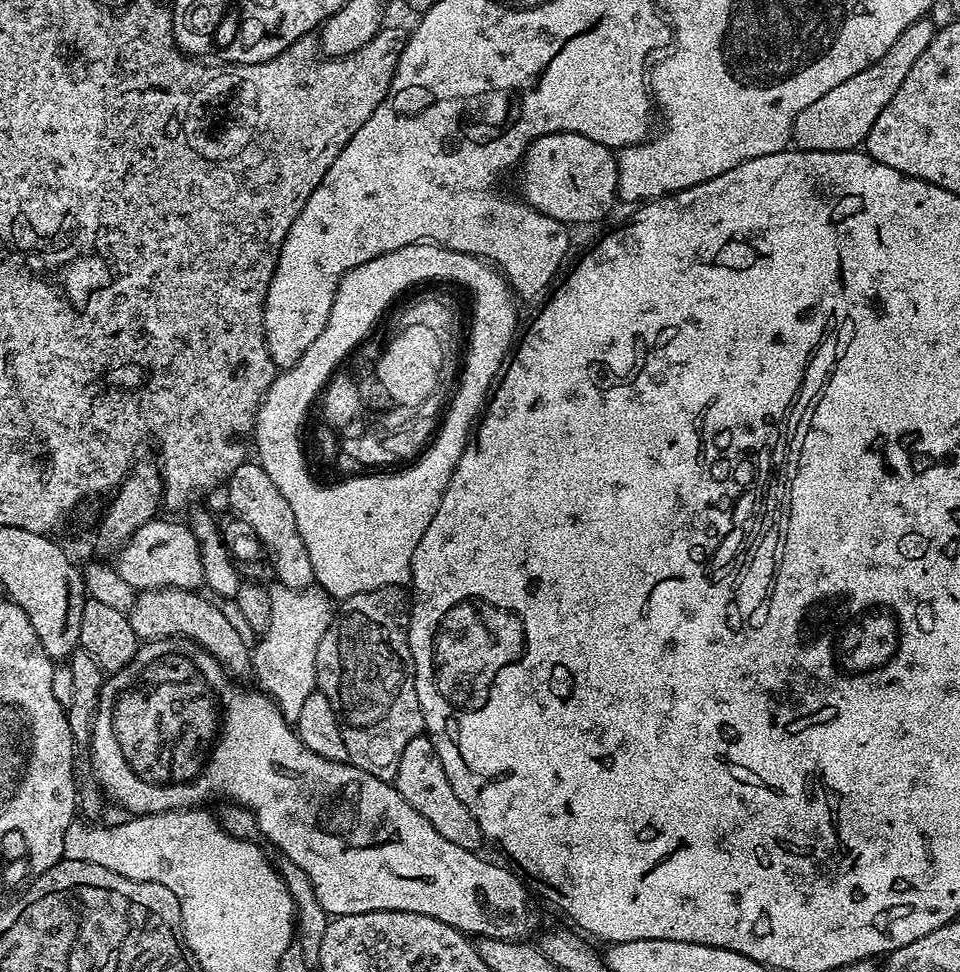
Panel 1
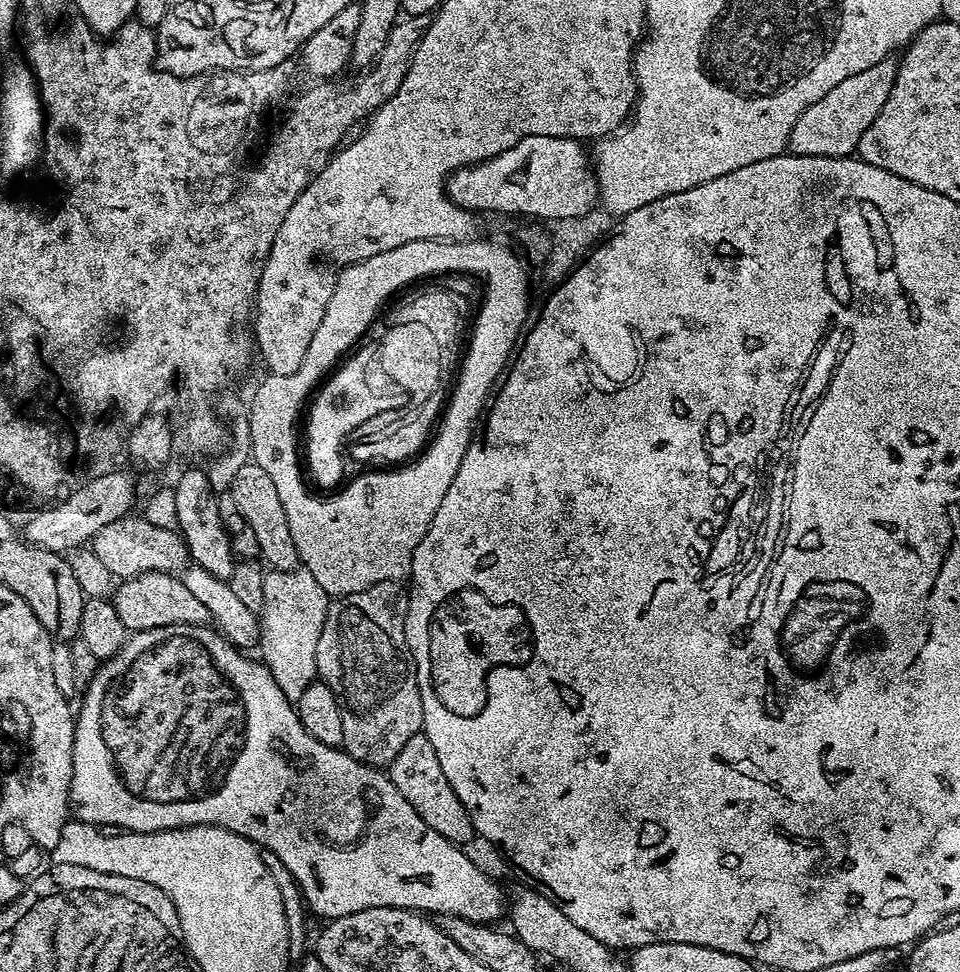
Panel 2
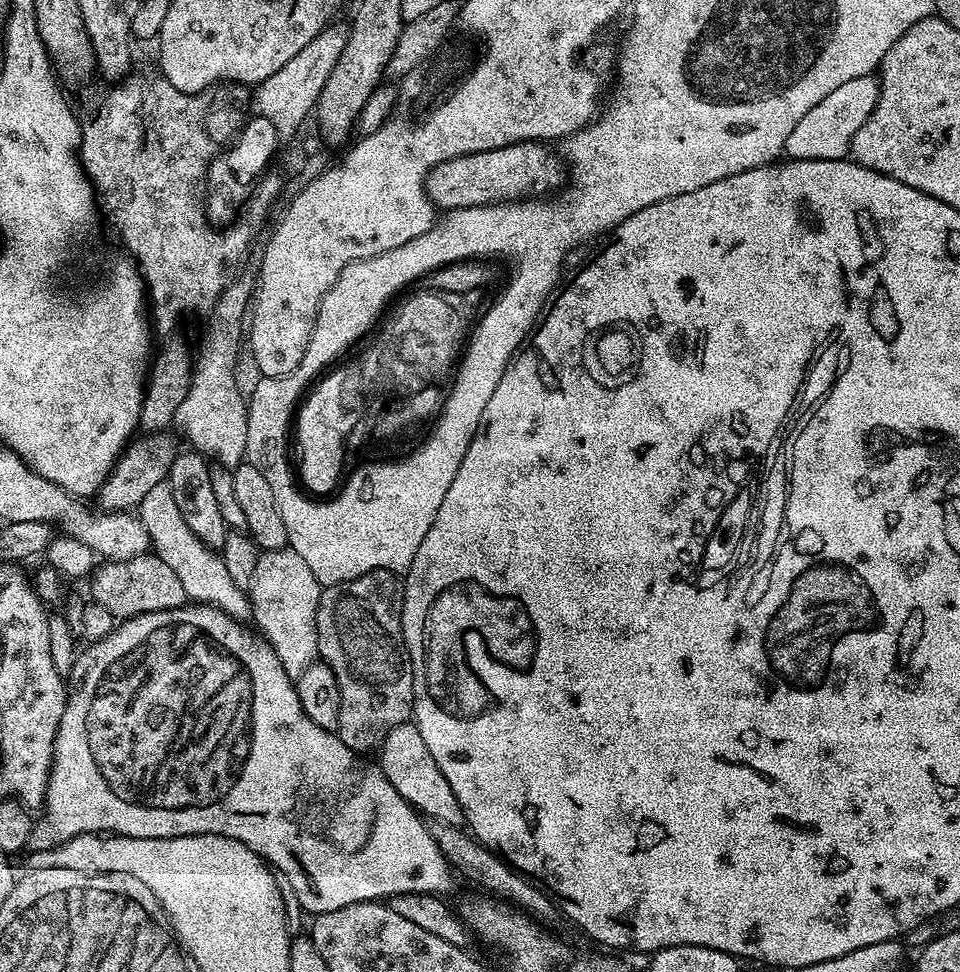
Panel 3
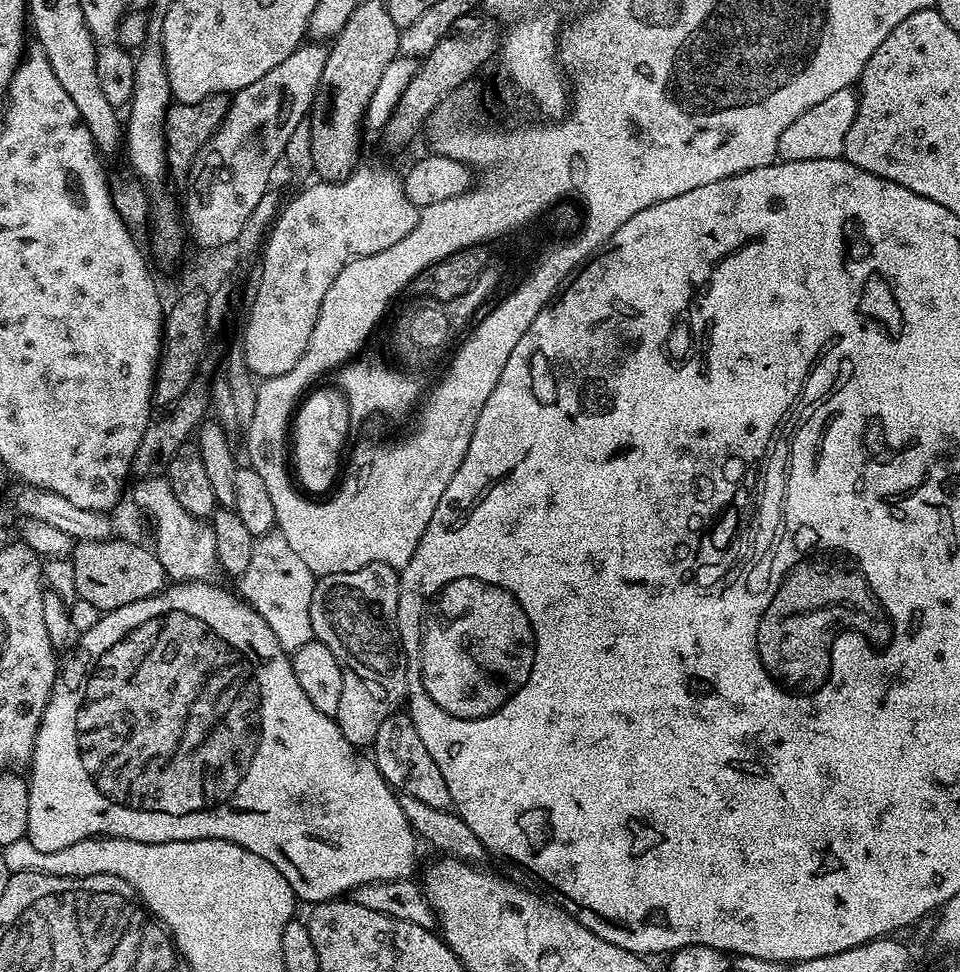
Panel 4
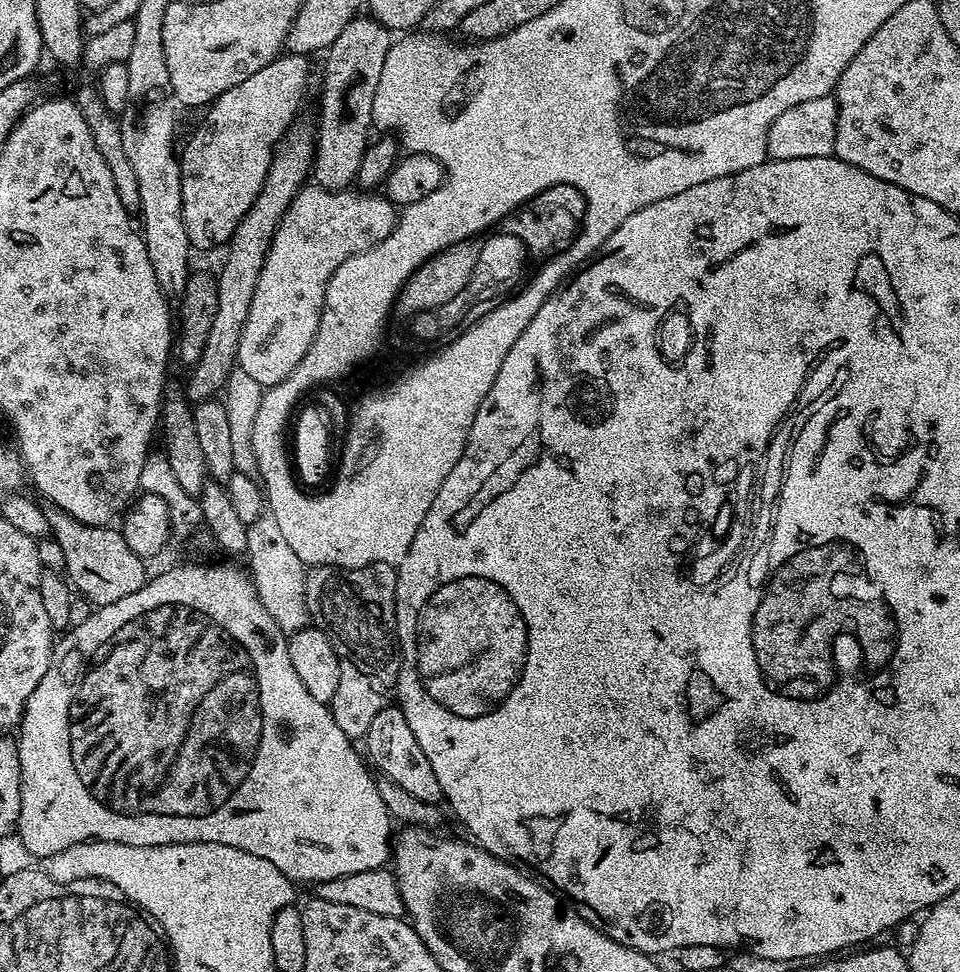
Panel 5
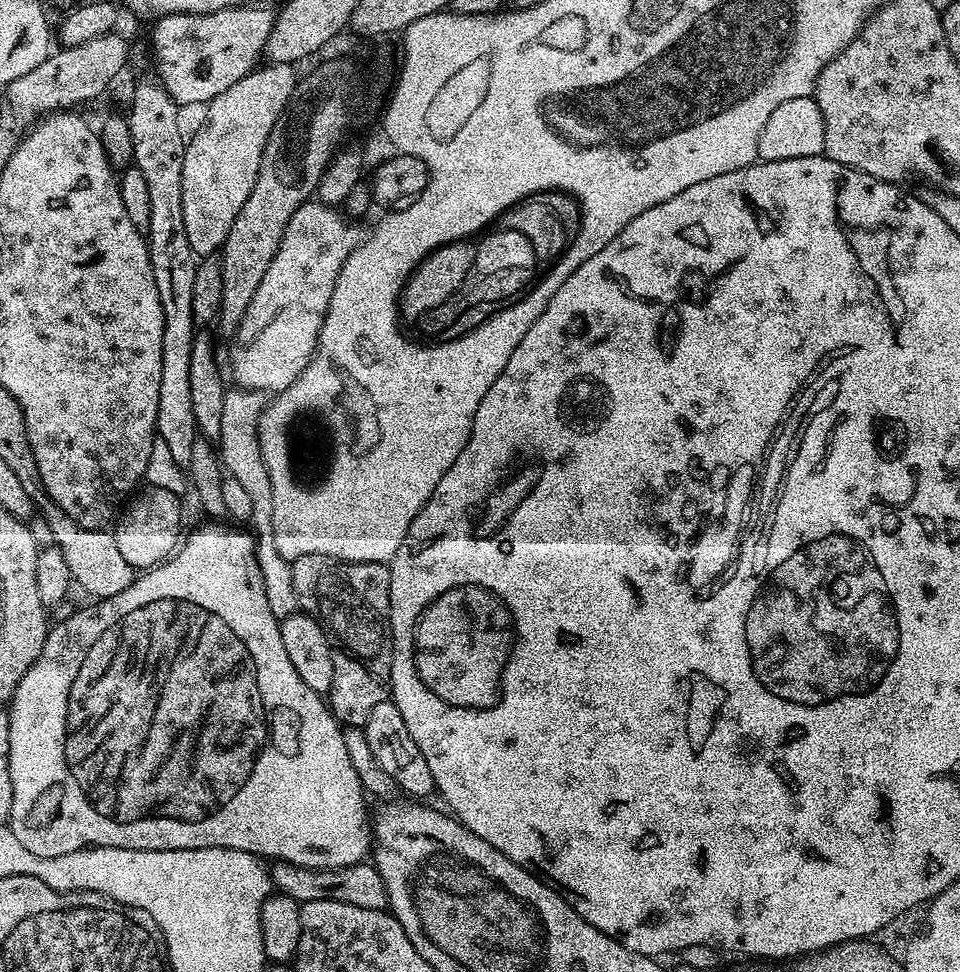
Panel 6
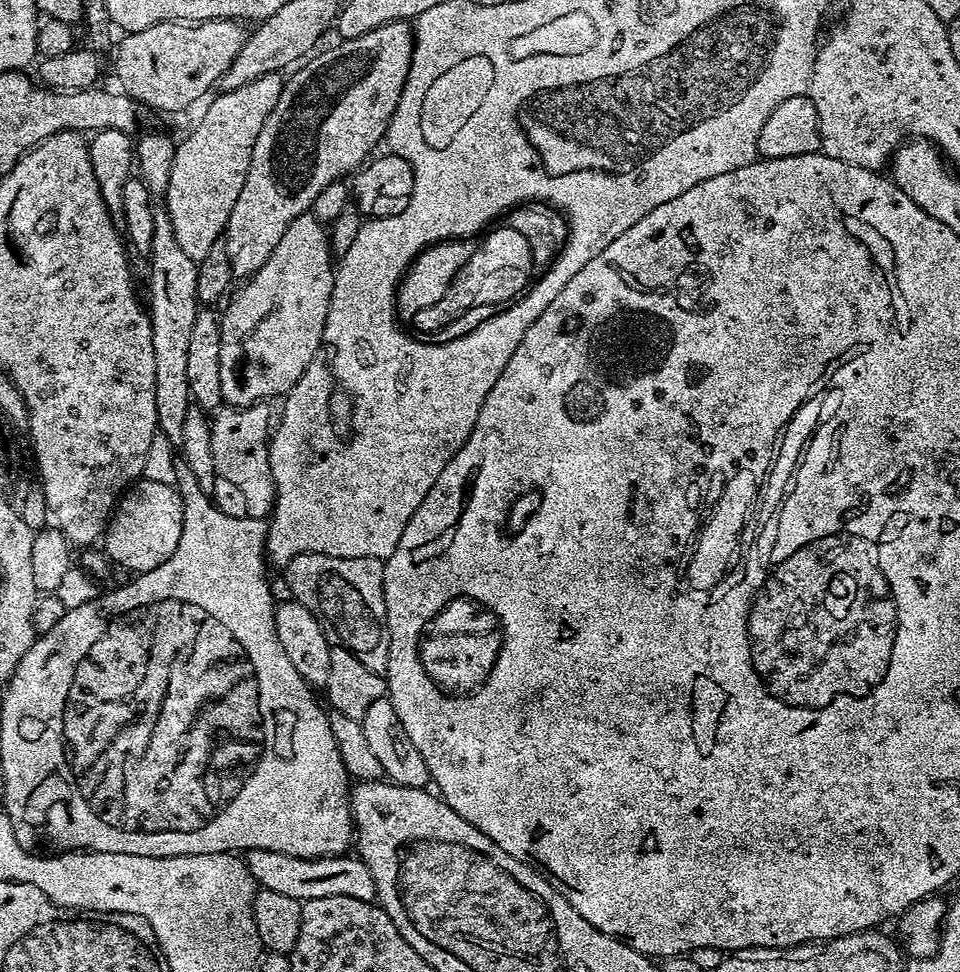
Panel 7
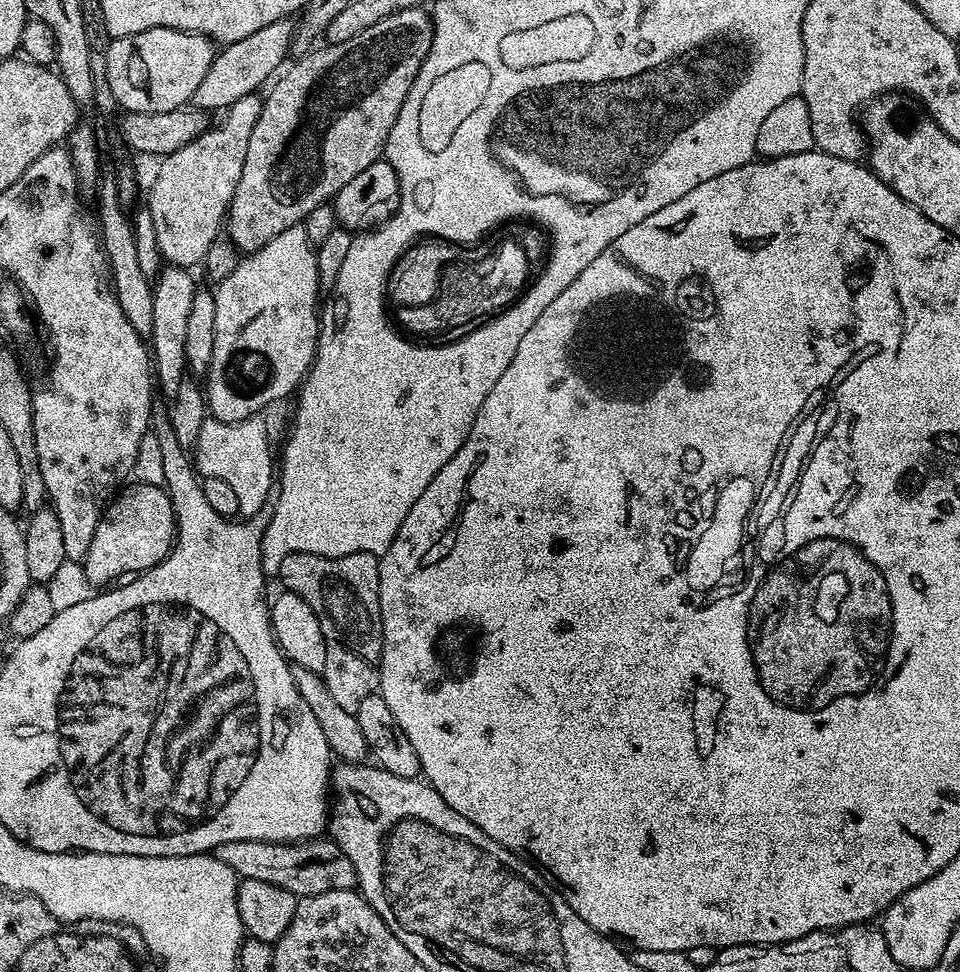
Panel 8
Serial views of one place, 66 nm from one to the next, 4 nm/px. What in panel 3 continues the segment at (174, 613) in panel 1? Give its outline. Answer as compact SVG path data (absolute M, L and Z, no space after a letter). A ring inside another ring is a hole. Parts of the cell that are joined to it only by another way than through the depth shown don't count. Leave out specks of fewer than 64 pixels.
M155 554L135 556L129 560L109 560L101 563L90 576L91 599L98 606L106 606L117 620L129 620L138 614L180 608L186 603L182 583L162 558Z

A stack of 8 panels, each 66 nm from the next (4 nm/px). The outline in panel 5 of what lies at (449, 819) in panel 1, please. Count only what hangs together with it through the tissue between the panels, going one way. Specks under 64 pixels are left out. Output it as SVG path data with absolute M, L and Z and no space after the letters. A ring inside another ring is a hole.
M400 707L383 708L374 717L374 722L370 722L366 743L368 743L367 759L380 776L390 778L390 782L398 782L398 786L402 786L406 794L414 794L414 798L422 798L422 802L441 803L442 786L438 786L434 766L430 766L430 758L422 754L422 746L418 746L418 738L414 738L410 722L406 722L406 714L402 714Z

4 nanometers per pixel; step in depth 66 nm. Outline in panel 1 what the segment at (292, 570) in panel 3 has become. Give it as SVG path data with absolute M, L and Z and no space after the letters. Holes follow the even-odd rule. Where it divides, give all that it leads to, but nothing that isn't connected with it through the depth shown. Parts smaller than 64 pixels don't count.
M279 582L273 585L268 588L270 626L259 637L252 652L252 672L260 679L259 687L272 697L285 718L294 722L306 698L317 691L318 642L322 642L326 630L332 625L334 601L327 592L316 586L291 588Z

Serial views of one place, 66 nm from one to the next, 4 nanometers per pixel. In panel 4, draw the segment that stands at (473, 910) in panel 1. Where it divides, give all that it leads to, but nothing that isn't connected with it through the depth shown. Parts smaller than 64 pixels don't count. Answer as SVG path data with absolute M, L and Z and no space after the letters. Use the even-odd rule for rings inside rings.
M192 580L173 583L155 596L103 613L94 626L79 633L80 641L75 641L74 647L67 653L69 656L65 660L63 657L59 665L58 675L52 684L52 696L44 705L34 742L30 761L32 773L26 776L30 794L26 839L32 843L34 850L43 852L62 850L62 846L74 846L74 842L91 840L94 836L117 836L147 844L191 840L234 842L242 846L242 850L250 850L250 854L266 858L266 862L270 862L270 866L286 878L297 901L304 903L305 900L308 906L347 897L363 884L409 879L416 868L418 837L406 820L406 814L402 814L400 799L392 785L384 781L376 769L375 760L346 742L333 717L322 714L322 710L314 710L310 698L306 698L302 686L298 686L298 678L294 678L291 655L284 651L278 638L274 638L274 630L270 630L266 618L262 618L262 614L252 609L251 604L235 591L227 592L218 584ZM180 708L188 708L181 728Z

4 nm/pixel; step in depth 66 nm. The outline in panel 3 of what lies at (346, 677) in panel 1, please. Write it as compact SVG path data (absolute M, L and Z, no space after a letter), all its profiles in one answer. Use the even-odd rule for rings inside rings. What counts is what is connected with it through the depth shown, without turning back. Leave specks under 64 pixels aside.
M383 570L368 572L353 580L340 584L329 584L320 593L318 602L318 646L319 659L334 670L340 691L340 727L338 735L350 750L361 754L372 754L380 743L394 730L394 726L409 723L414 698L414 674L408 647L404 644L404 631L400 625L400 607L404 605L404 590L401 581L393 573Z

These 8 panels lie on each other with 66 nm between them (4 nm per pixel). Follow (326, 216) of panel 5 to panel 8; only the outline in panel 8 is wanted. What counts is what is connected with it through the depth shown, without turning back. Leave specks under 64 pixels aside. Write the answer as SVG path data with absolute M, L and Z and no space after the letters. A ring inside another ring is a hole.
M295 224L270 238L258 251L247 253L234 274L215 285L214 358L210 358L206 377L206 403L215 419L238 422L263 413L267 404L291 392L293 395L303 383L316 358L316 341L320 338L322 323L316 251L303 224Z

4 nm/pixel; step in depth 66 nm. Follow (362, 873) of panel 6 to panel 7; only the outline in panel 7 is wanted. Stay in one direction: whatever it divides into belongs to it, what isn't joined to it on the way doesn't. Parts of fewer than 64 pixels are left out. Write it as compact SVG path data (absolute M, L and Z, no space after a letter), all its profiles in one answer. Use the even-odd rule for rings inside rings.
M250 849L243 857L243 862L260 888L286 894L286 898L294 898L301 902L314 898L338 898L339 896L376 900L374 876L356 854L298 857L282 854L278 850Z

